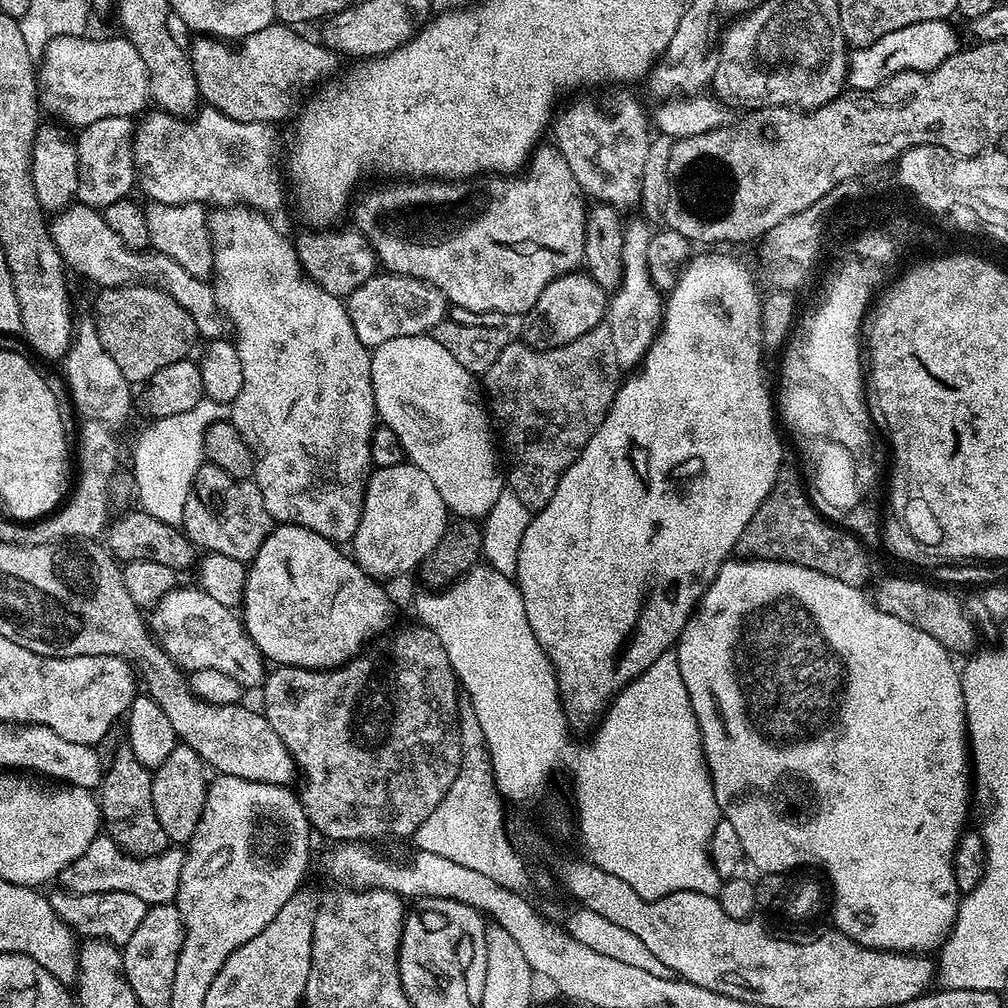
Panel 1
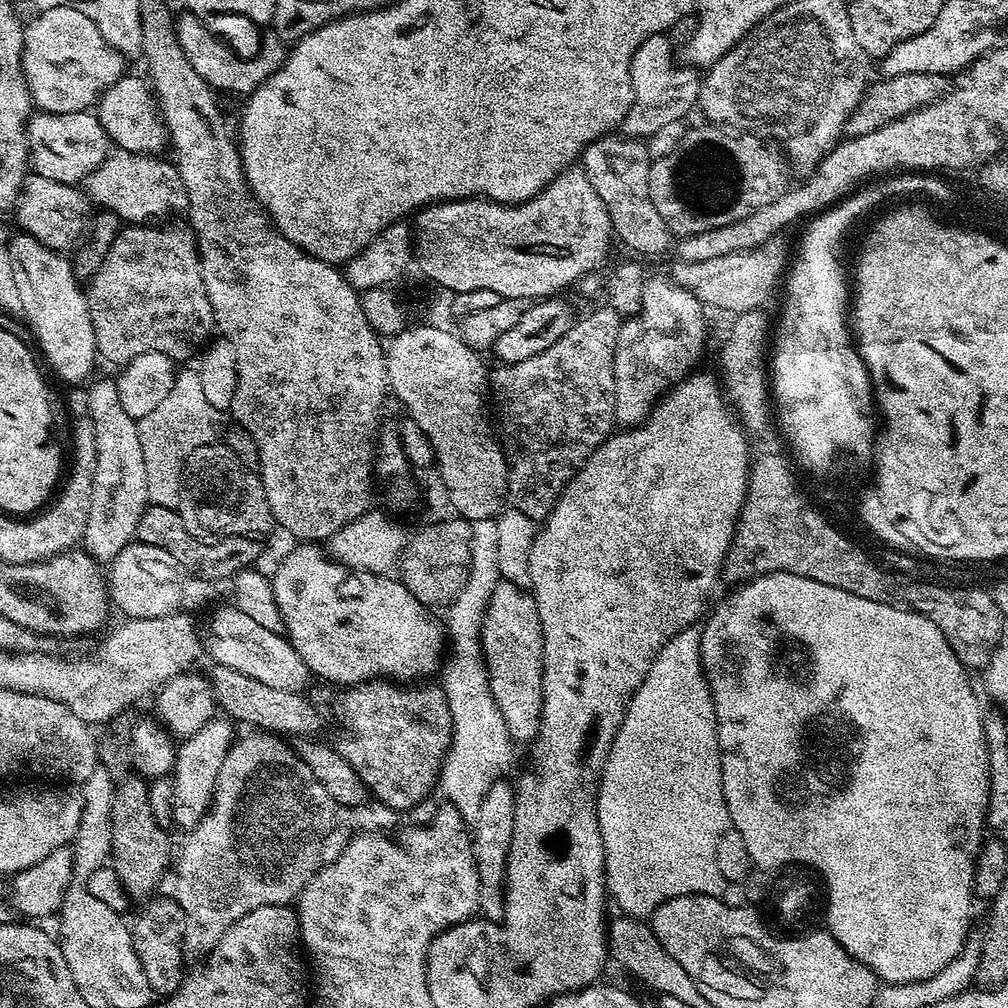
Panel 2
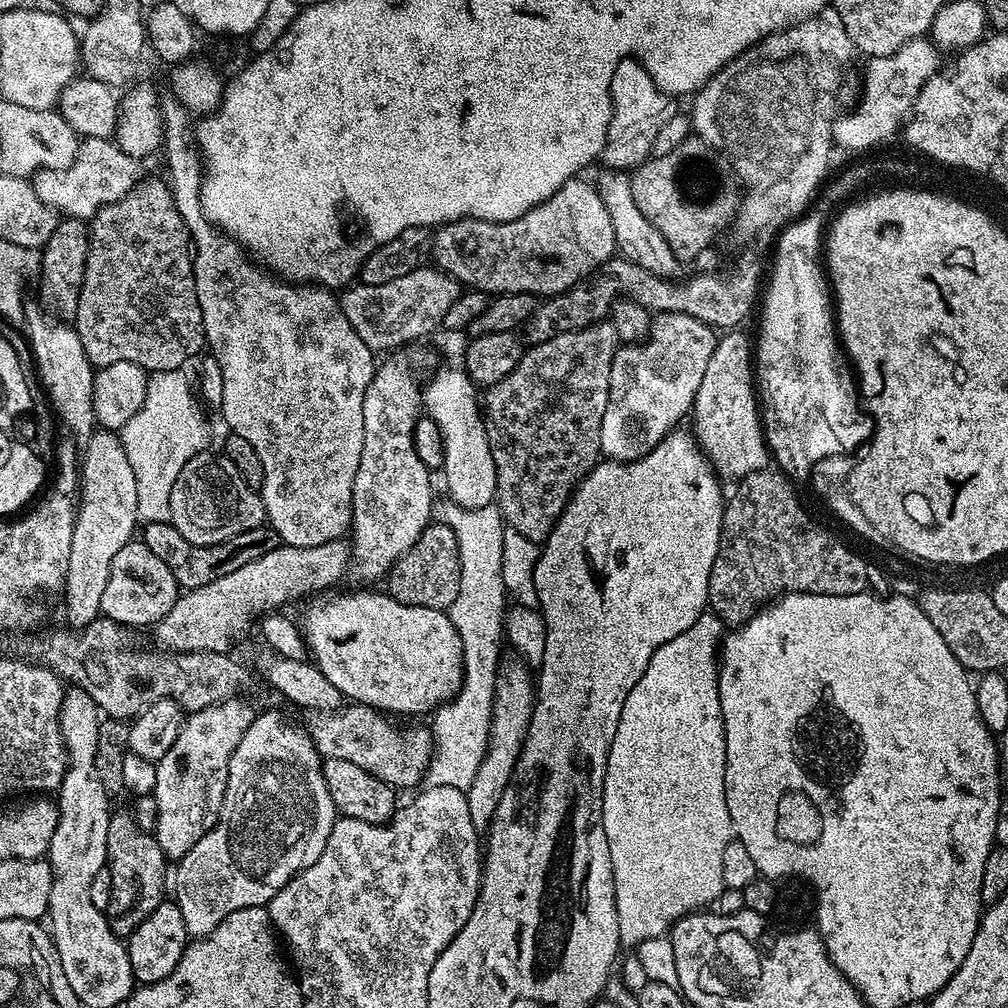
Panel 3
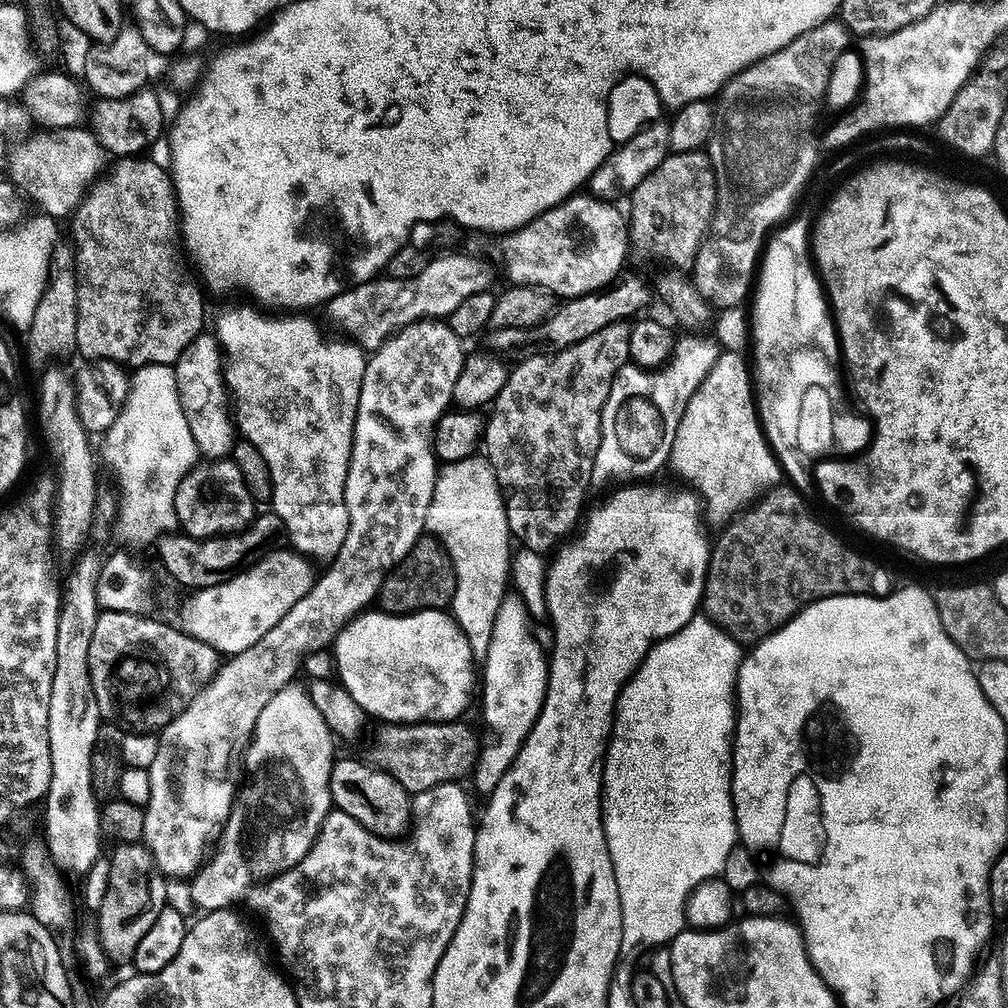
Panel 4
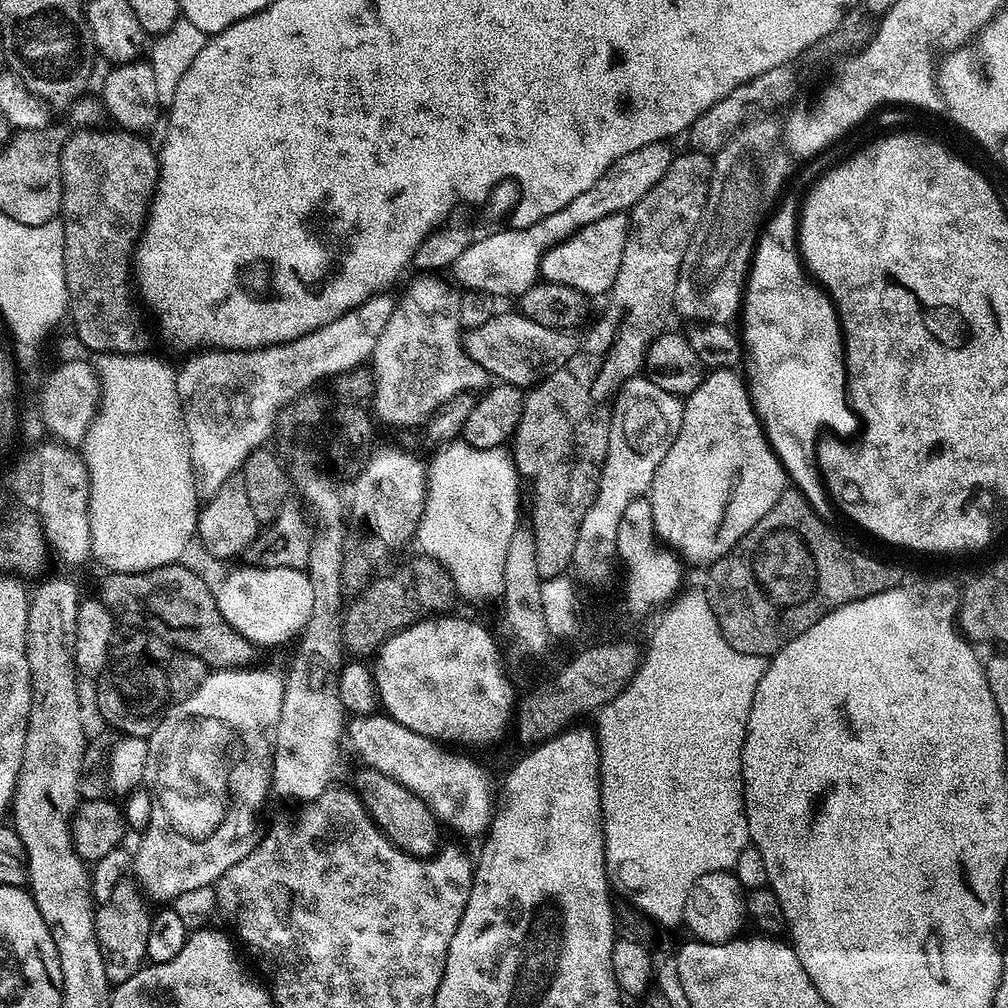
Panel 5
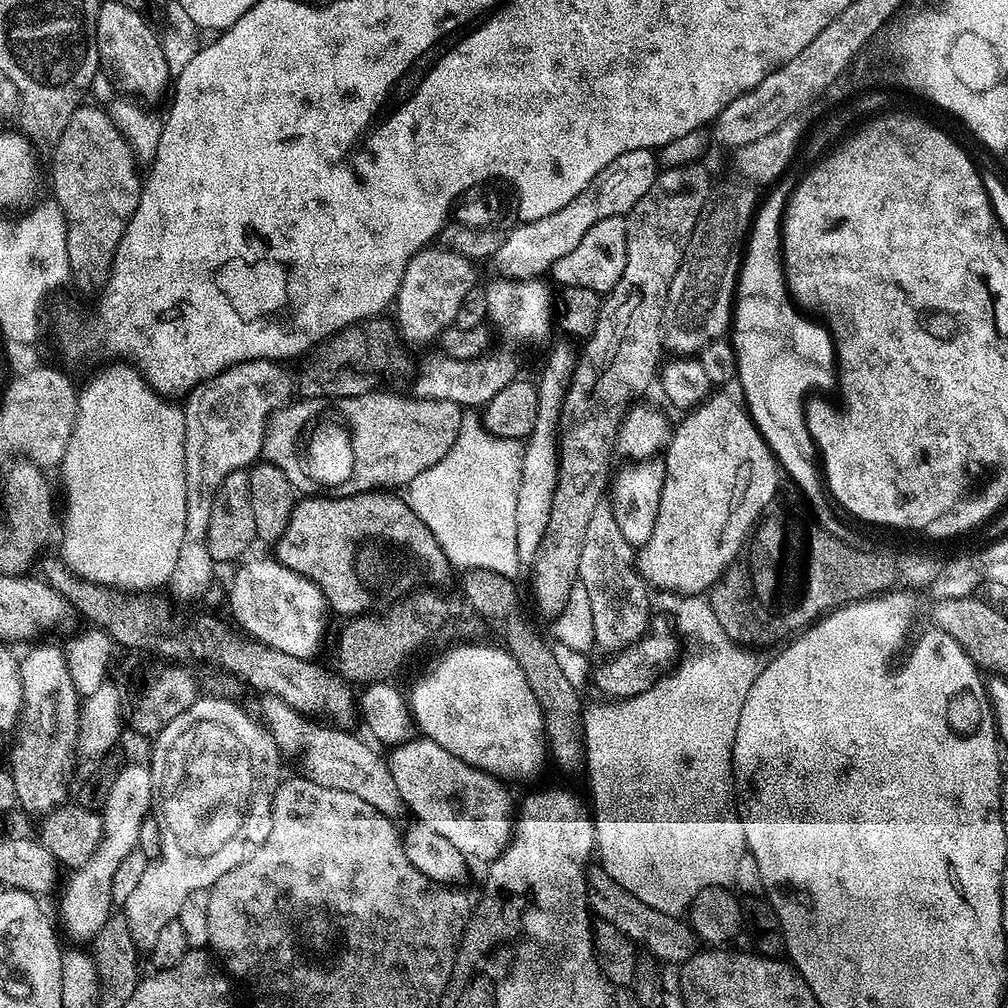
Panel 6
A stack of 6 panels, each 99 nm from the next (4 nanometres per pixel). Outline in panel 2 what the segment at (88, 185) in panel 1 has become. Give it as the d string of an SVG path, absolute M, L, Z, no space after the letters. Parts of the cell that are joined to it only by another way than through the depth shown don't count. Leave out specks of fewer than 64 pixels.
M88 110L70 114L37 111L26 120L26 145L31 171L62 184L76 186L83 182L104 161L104 144L104 128Z

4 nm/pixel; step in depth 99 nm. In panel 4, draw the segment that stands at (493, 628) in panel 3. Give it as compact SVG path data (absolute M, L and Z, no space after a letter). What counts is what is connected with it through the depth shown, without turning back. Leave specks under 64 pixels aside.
M487 459L445 463L439 469L425 529L439 540L456 571L456 593L450 614L466 634L473 657L483 658L490 645L494 618L510 588L510 533L504 494Z

